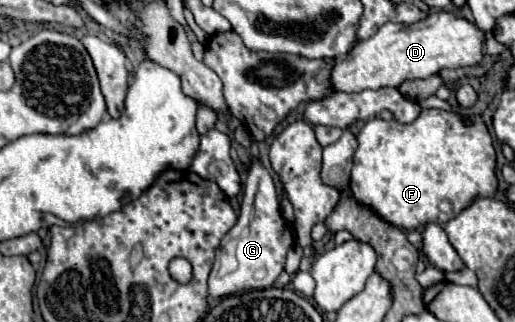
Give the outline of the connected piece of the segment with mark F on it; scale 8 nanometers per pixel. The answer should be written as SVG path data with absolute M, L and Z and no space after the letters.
M422 110L410 124L398 124L396 120L374 118L368 120L358 132L358 150L354 152L354 168L350 190L354 198L374 210L384 222L410 232L424 228L430 222L444 226L462 208L470 204L474 196L494 196L496 192L496 154L490 132L480 116L472 116L474 124L466 126L458 114L444 110Z

